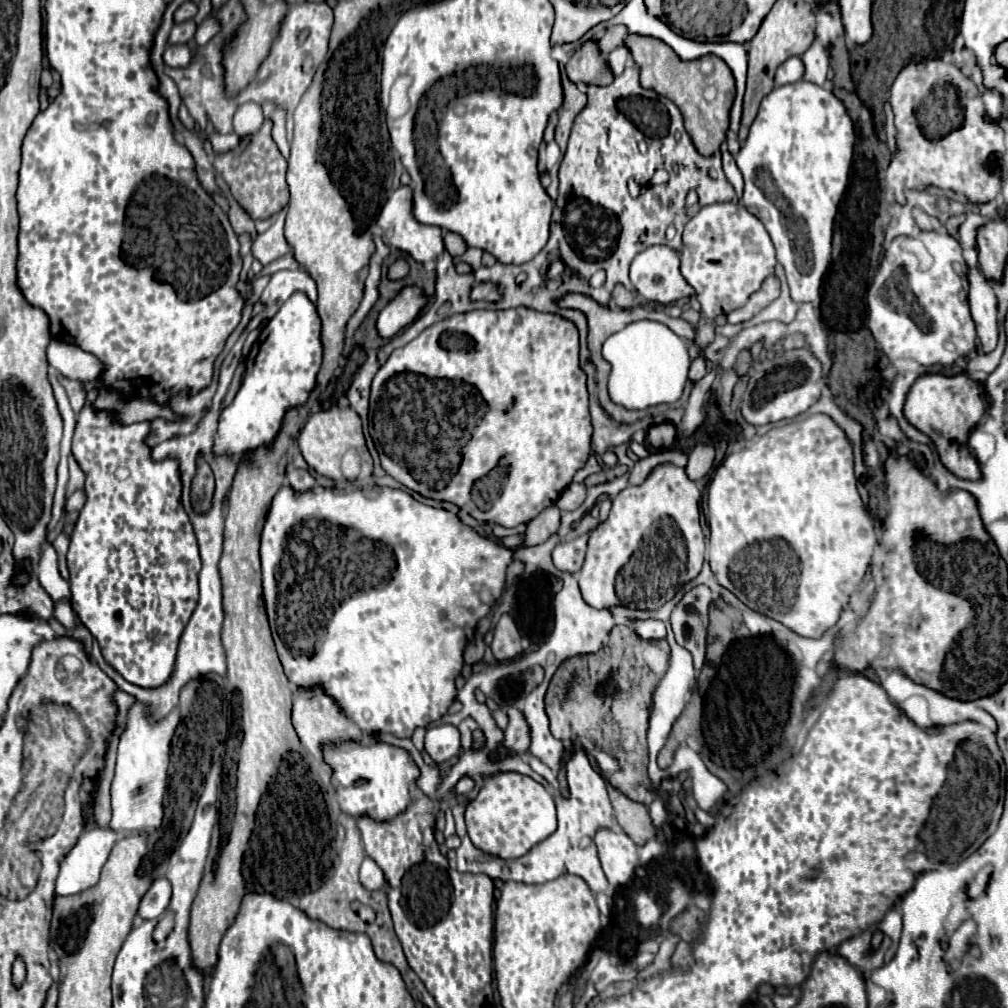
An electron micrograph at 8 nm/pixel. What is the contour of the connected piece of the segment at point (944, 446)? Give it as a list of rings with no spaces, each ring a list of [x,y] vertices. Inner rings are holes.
[[[925,373],[921,375],[905,397],[903,413],[907,421],[925,433],[937,447],[941,463],[961,479],[979,479],[979,463],[967,447],[967,437],[971,429],[981,421],[987,409],[985,397],[977,381],[969,375],[943,375],[943,373]]]

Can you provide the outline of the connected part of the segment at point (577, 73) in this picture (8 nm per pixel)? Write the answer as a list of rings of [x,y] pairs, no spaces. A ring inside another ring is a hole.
[[[587,41],[565,65],[567,77],[571,83],[585,83],[585,85],[611,85],[613,75],[605,63],[605,57],[597,51],[593,41]]]

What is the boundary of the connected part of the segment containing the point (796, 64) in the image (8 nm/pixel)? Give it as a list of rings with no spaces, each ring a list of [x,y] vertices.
[[[791,57],[787,59],[775,73],[775,85],[787,85],[787,83],[795,83],[803,77],[803,63],[799,57]]]

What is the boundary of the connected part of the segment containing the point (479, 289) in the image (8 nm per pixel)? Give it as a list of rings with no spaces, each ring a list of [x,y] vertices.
[[[479,283],[473,287],[471,291],[471,299],[473,301],[479,301],[479,299],[485,299],[485,301],[499,301],[501,299],[501,293],[497,289],[495,283]]]

